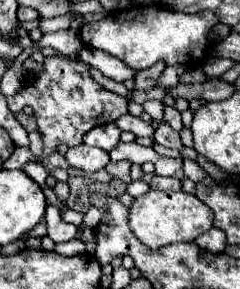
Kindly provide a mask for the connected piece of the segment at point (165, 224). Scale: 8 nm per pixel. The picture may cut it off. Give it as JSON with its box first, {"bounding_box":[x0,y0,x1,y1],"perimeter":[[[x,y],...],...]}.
{"bounding_box":[129,190,213,250],"perimeter":[[[149,190],[145,196],[135,198],[129,210],[129,226],[133,234],[151,250],[163,248],[175,242],[193,242],[197,236],[205,234],[213,226],[213,212],[195,196],[187,192],[161,192]]]}

